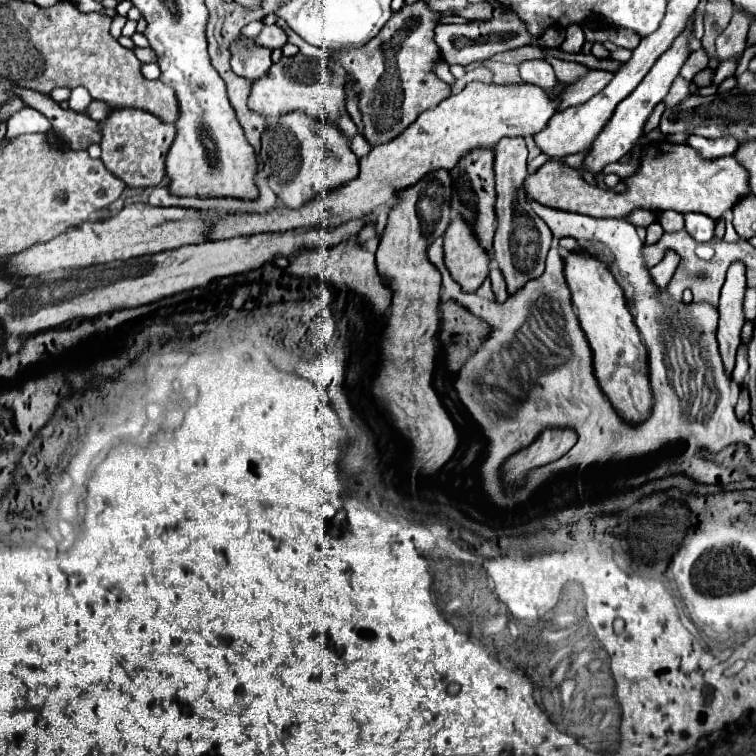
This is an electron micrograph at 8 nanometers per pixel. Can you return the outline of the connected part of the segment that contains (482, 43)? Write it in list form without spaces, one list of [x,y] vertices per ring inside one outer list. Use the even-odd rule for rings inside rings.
[[[494,9],[490,21],[468,21],[468,23],[446,23],[436,27],[436,43],[442,51],[446,63],[460,63],[468,65],[474,61],[490,59],[500,51],[508,51],[514,47],[522,47],[530,43],[530,33],[526,31],[524,23],[510,11],[510,9]]]

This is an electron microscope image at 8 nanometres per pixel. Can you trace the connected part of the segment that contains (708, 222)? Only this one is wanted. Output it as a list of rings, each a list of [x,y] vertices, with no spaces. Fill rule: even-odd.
[[[690,213],[684,215],[686,221],[686,231],[696,239],[696,241],[710,241],[714,235],[714,227],[716,221],[706,217],[706,215],[698,215],[698,213]]]

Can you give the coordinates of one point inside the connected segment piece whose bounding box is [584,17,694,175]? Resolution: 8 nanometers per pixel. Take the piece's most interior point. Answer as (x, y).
(627, 124)

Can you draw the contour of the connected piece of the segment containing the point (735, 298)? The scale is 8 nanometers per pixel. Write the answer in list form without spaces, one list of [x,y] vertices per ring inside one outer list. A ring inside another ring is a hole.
[[[734,261],[728,269],[726,283],[720,295],[720,327],[718,327],[718,343],[720,353],[726,365],[726,371],[734,369],[736,351],[740,347],[740,331],[746,323],[744,317],[744,293],[746,293],[746,271],[744,263]]]

